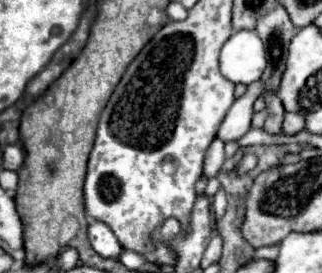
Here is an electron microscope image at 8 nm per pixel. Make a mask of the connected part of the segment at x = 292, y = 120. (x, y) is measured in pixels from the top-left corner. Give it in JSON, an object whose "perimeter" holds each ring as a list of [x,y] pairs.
{"perimeter":[[[285,113],[285,121],[283,121],[283,133],[285,135],[297,135],[299,131],[303,131],[303,117],[299,113]]]}

